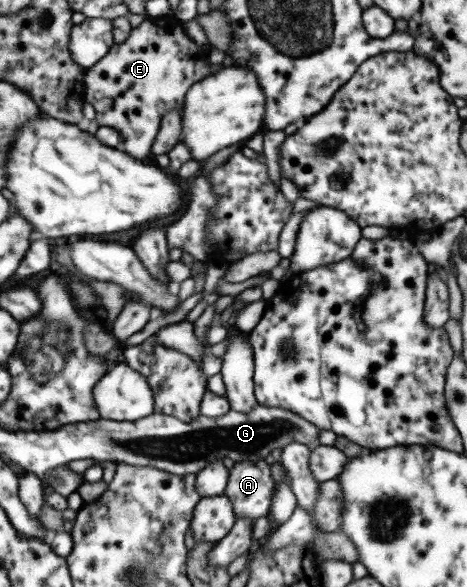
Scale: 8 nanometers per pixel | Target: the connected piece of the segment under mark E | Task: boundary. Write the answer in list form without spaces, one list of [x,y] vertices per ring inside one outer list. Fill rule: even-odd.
[[[146,18],[124,42],[113,44],[96,64],[84,70],[83,98],[95,110],[99,126],[113,128],[120,135],[120,149],[140,160],[148,156],[158,132],[161,116],[169,110],[180,113],[187,90],[210,74],[201,49],[184,33],[174,18]]]

